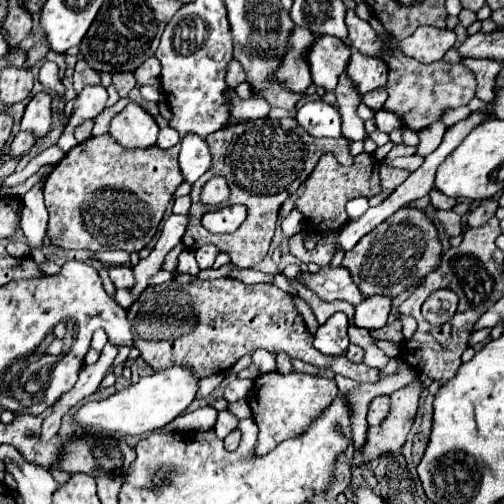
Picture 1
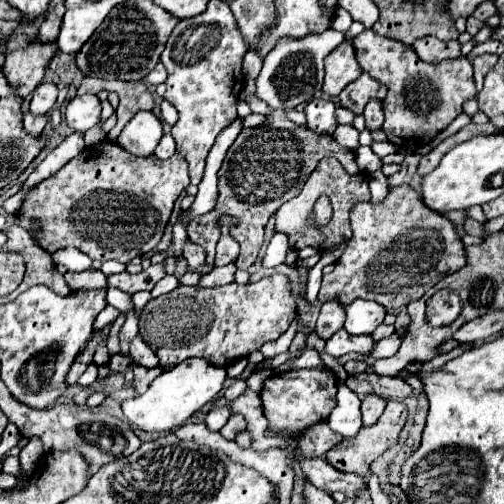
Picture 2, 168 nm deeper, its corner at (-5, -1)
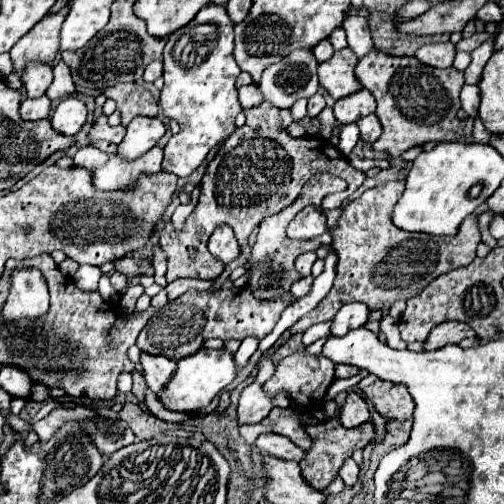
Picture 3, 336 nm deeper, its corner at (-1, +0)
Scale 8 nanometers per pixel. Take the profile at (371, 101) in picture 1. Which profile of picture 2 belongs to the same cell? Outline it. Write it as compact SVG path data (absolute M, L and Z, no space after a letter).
M370 100L364 108L364 118L366 118L366 128L368 130L378 130L382 128L384 122L384 112L382 112L382 102L380 100Z

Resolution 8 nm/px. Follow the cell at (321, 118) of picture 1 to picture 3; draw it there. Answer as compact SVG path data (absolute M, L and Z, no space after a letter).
M316 93L316 95L312 95L308 99L308 115L310 117L316 117L324 107L326 107L326 101L324 101L324 97L320 93Z

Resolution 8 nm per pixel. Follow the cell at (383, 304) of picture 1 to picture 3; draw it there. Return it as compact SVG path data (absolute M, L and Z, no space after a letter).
M346 303L346 305L340 307L336 317L332 319L330 333L342 337L352 329L362 327L366 321L368 321L368 307L366 305L362 305L362 303Z

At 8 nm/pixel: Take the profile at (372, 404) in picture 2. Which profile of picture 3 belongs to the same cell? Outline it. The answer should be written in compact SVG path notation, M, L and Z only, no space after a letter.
M350 391L344 405L340 407L340 415L338 415L340 423L350 429L350 427L358 427L358 425L366 423L368 417L370 417L370 413L368 413L366 401L356 391Z

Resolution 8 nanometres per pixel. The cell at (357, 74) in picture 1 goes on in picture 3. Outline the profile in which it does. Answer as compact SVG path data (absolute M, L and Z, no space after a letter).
M362 89L358 93L354 93L354 95L348 95L346 99L336 101L332 109L334 109L336 121L340 121L340 123L356 123L358 119L374 113L374 107L376 107L374 97L366 89Z

